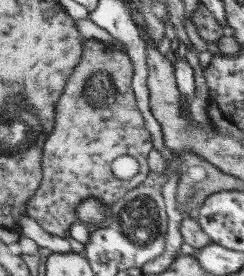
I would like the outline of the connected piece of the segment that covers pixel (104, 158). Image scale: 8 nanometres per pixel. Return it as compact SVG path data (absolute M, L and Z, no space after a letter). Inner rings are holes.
M83 39L81 45L79 61L69 74L64 92L56 102L54 128L48 136L48 142L44 140L40 186L25 202L25 214L28 217L34 219L44 232L62 238L69 237L68 228L71 224L80 222L75 215L75 206L81 200L94 197L108 207L126 192L148 182L146 157L153 148L131 89L133 64L127 53L96 39ZM118 156L132 156L138 161L138 173L132 179L118 181L112 175L110 163Z

